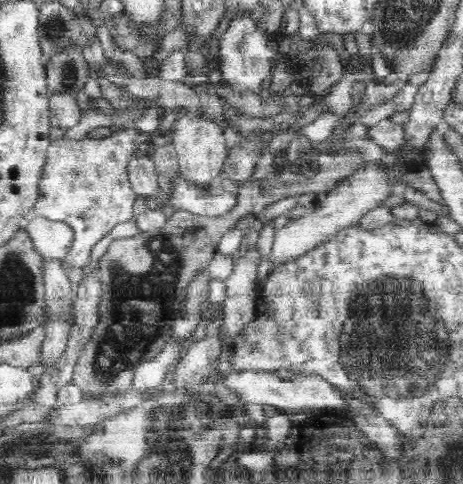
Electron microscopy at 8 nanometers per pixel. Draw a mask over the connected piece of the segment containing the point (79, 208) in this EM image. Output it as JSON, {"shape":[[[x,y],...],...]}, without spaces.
{"shape":[[[133,128],[113,132],[104,138],[50,140],[33,215],[61,221],[71,227],[73,240],[67,254],[61,258],[67,272],[87,267],[93,246],[119,222],[134,219],[133,206],[138,194],[131,184],[130,162],[143,151],[148,141],[149,135]]]}

